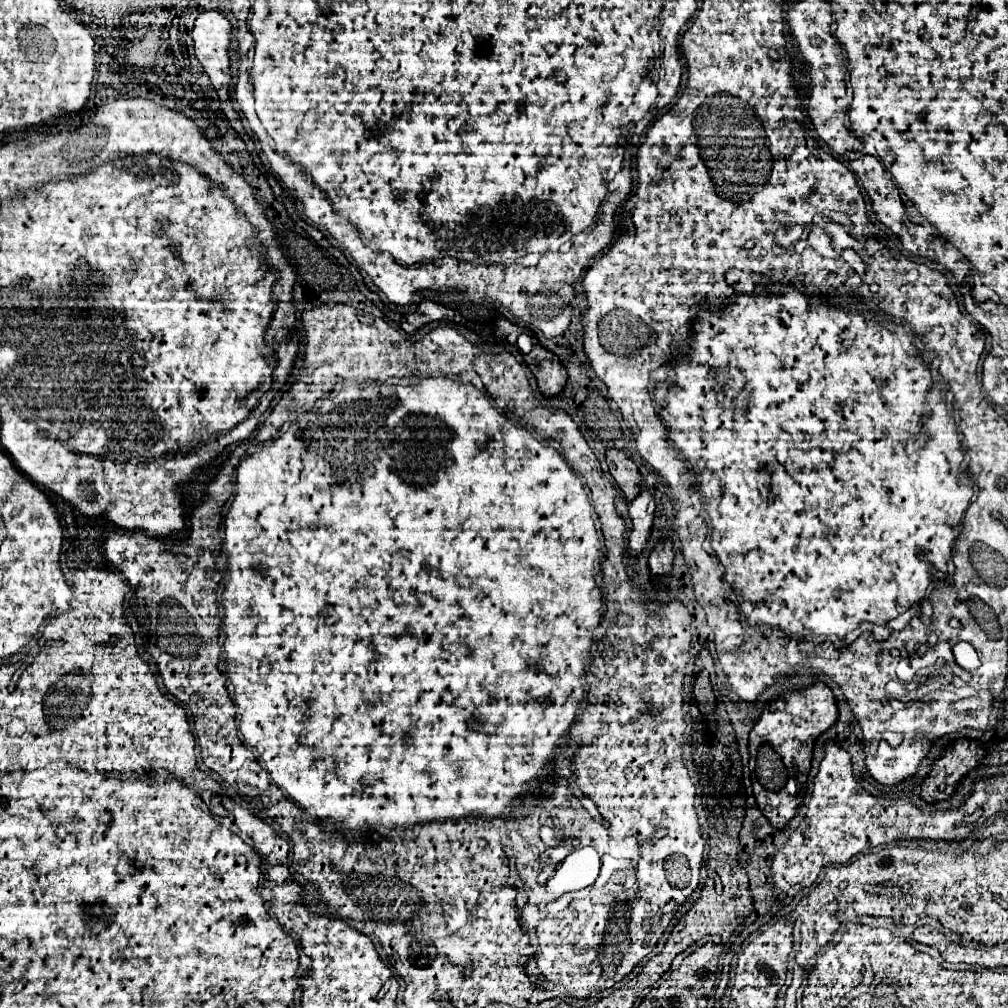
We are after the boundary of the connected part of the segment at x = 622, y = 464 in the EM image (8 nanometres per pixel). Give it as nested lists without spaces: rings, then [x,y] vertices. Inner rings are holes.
[[[608,448],[606,450],[606,462],[608,462],[610,474],[614,476],[616,484],[624,492],[626,500],[632,502],[636,498],[636,494],[640,492],[640,482],[642,482],[636,464],[618,448]]]

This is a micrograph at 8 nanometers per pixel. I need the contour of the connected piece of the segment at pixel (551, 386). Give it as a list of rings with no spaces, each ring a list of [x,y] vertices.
[[[546,352],[546,368],[530,368],[530,372],[536,376],[540,392],[548,398],[558,394],[568,378],[562,362],[552,352]]]

